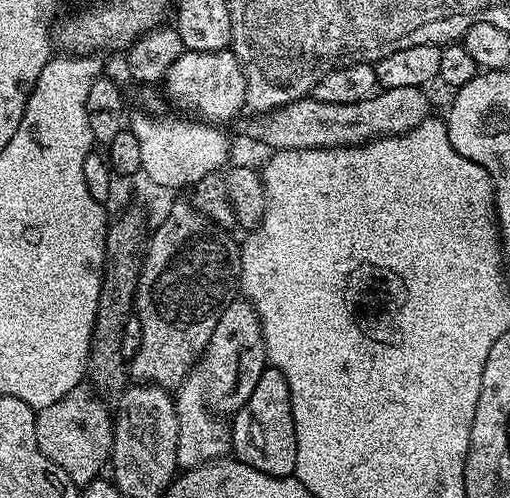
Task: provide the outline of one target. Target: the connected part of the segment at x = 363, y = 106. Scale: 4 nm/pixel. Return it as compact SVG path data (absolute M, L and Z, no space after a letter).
M422 88L379 89L370 98L352 104L328 104L307 96L261 116L250 116L244 134L263 141L275 151L286 149L336 149L360 146L375 138L401 136L431 113L427 91Z

